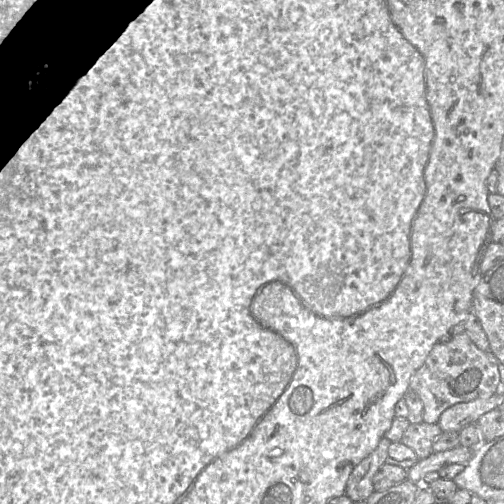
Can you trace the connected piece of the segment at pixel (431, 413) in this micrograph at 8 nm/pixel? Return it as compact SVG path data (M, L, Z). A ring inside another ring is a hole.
M465 331L453 336L445 343L437 342L425 362L410 378L410 390L417 393L423 403L423 422L435 424L444 410L457 403L490 397L493 394L503 392L501 391L498 363L500 362L492 352L484 352L479 349Z

